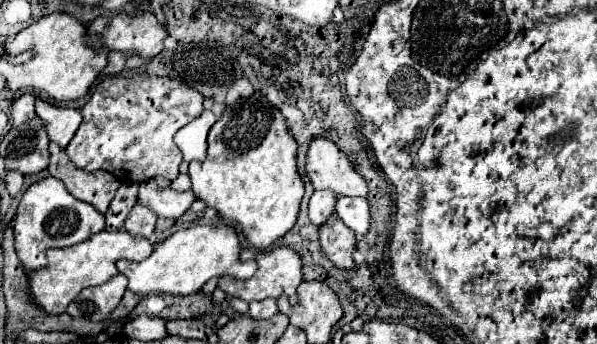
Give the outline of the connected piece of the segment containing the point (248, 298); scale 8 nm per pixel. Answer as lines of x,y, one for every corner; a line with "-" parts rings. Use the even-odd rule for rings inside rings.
275,248
271,252
263,252
257,254
257,272
253,278
249,280
235,280
231,276
223,276
219,278
219,288
227,294
227,296
237,296
245,302
253,302
253,300
267,300
267,298
279,298
281,294
293,298
297,302
297,286
301,284
301,258
299,254
295,254
291,248

